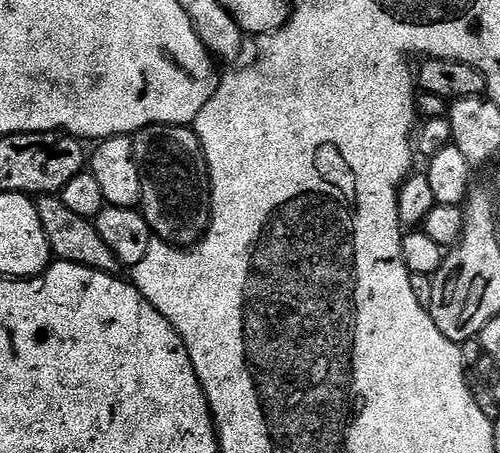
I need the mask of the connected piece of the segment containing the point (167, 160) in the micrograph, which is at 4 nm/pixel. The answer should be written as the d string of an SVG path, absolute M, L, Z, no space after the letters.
M152 124L149 128L144 128L142 132L134 137L135 154L139 157L139 163L142 167L145 177L145 187L143 189L143 202L141 211L146 216L152 233L160 241L173 244L176 246L190 246L198 244L204 236L207 235L207 229L211 226L211 174L207 171L207 159L203 153L203 147L199 141L199 137L195 135L194 131L187 126L172 126L169 124Z

